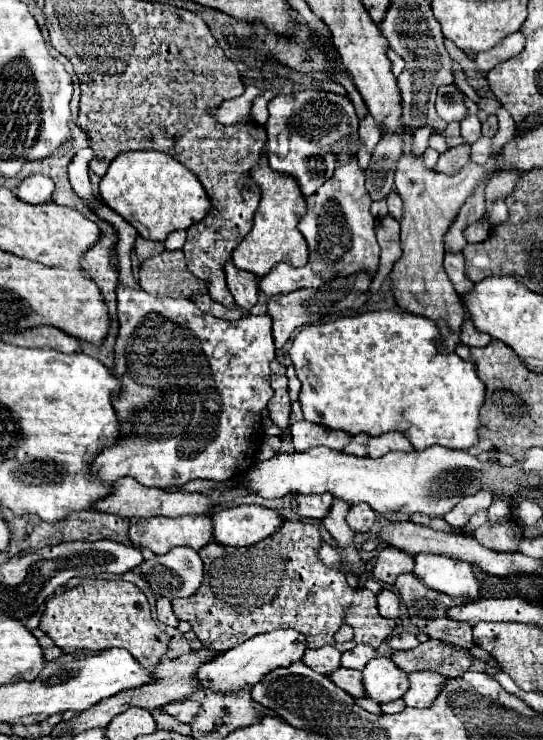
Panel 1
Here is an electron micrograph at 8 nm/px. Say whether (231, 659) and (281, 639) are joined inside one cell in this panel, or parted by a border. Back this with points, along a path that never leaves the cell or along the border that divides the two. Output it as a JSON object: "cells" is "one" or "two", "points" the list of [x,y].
{"cells":"one","points":[[257,648]]}

